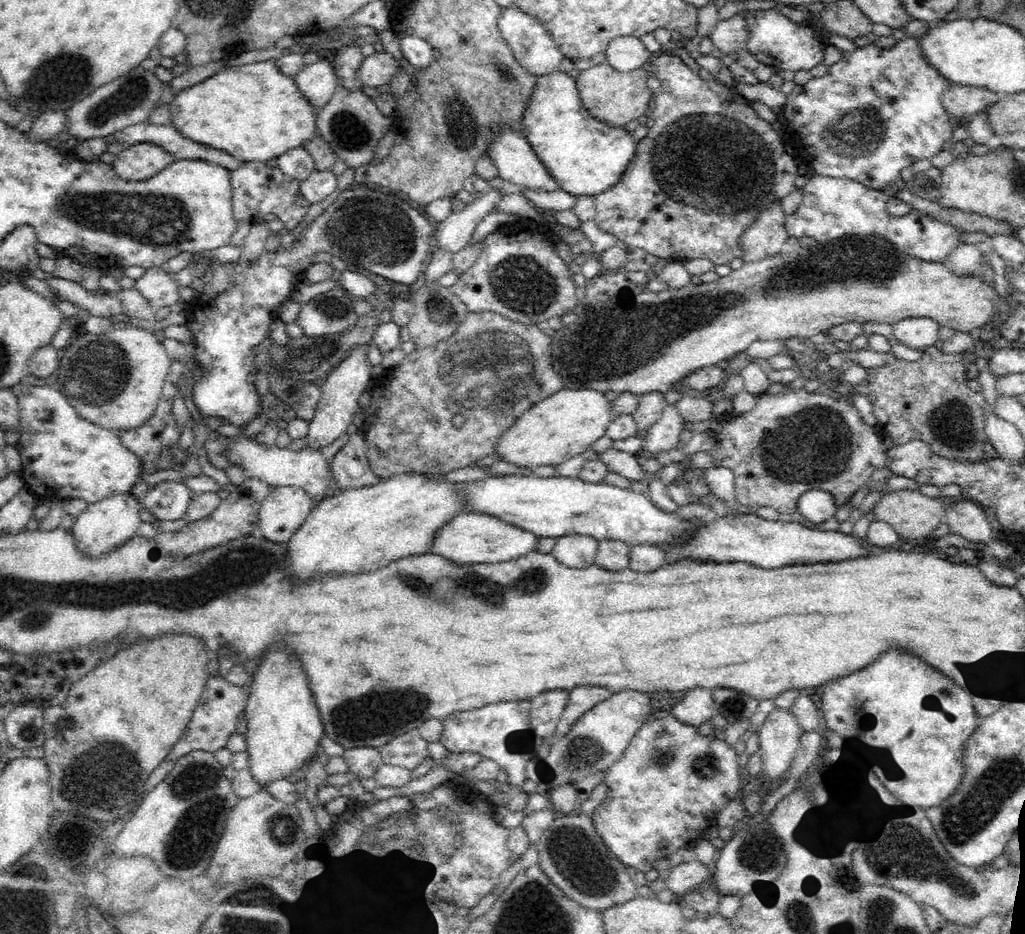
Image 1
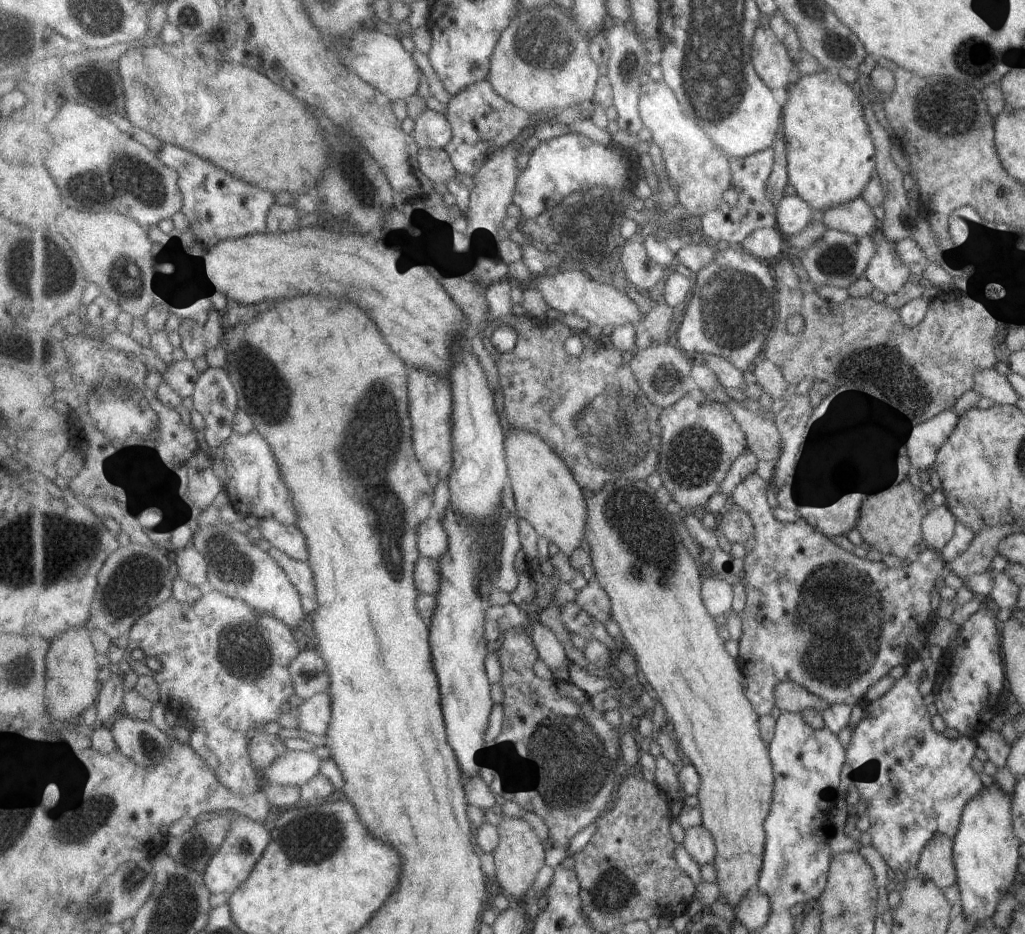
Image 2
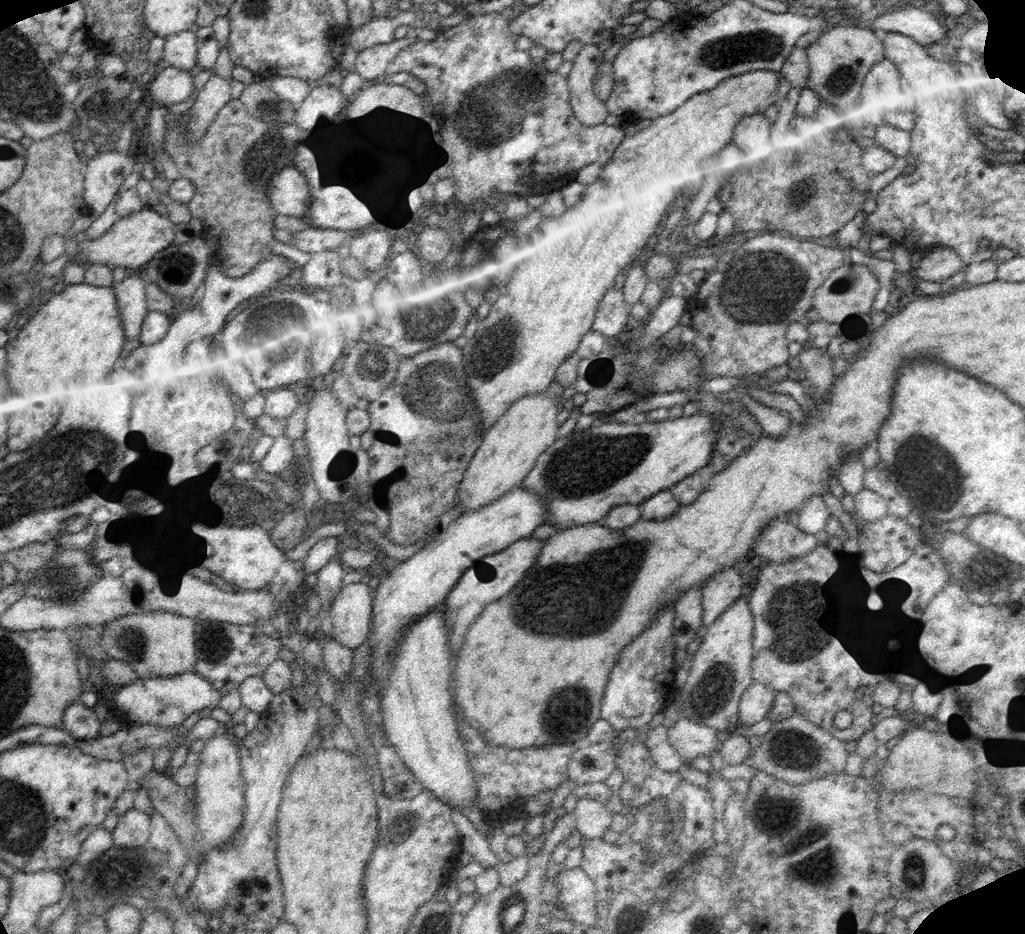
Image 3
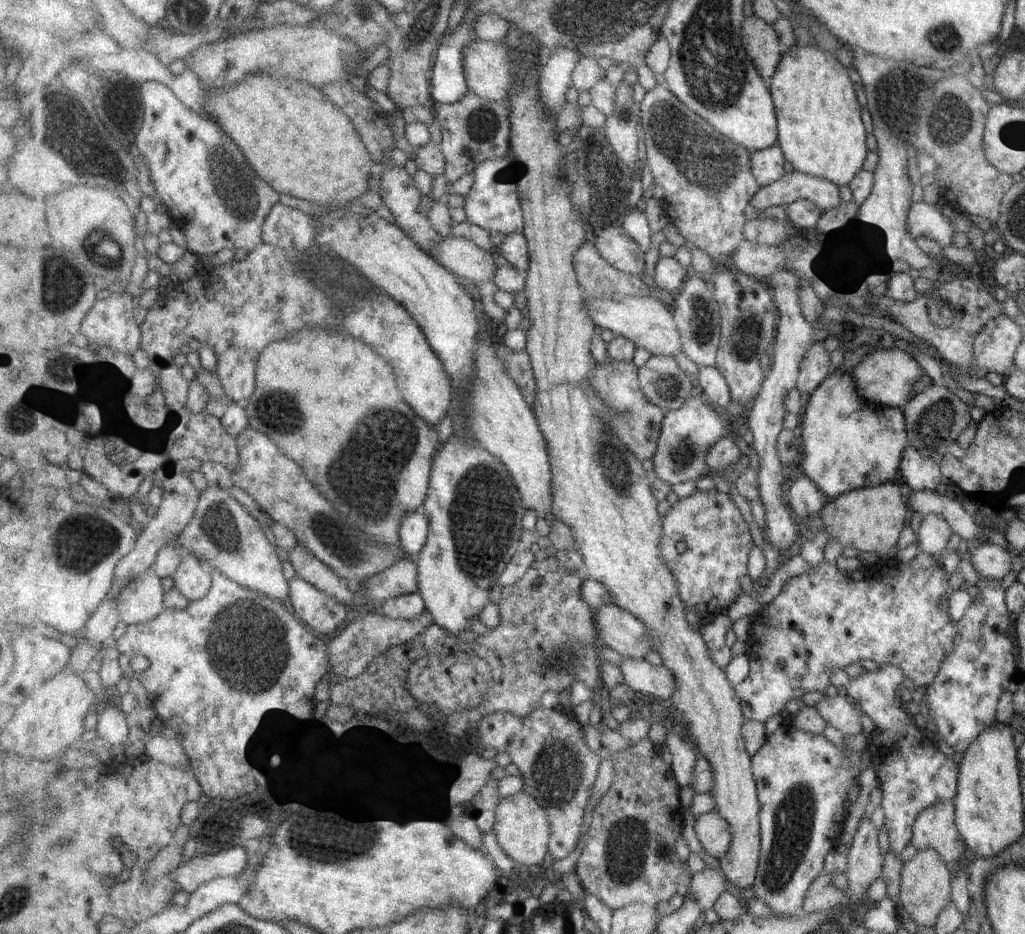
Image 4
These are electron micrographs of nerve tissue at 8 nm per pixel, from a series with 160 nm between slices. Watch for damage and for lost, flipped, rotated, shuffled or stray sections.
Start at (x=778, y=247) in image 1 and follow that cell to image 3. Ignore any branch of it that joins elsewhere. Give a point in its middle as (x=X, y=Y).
(x=587, y=107)

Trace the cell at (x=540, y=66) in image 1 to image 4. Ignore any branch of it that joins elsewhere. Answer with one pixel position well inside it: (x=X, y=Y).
(x=922, y=474)

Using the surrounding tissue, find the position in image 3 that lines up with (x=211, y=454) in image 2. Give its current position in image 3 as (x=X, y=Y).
(x=641, y=741)

